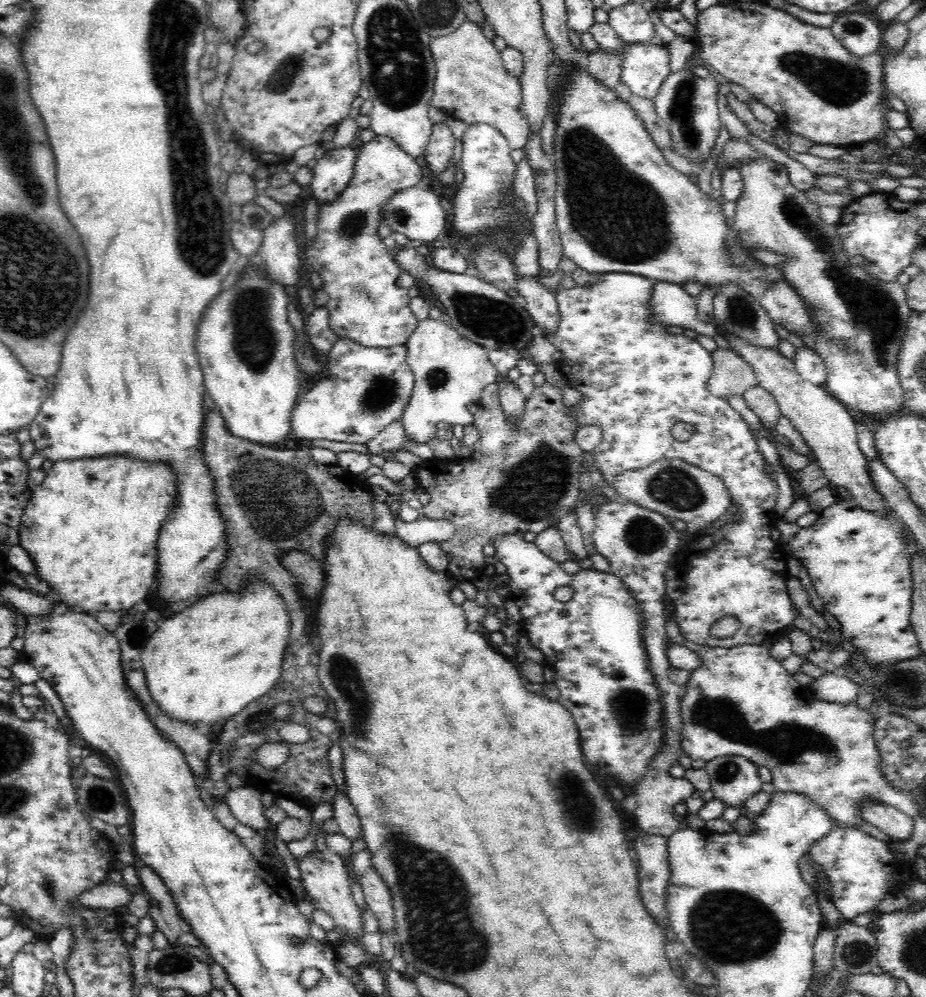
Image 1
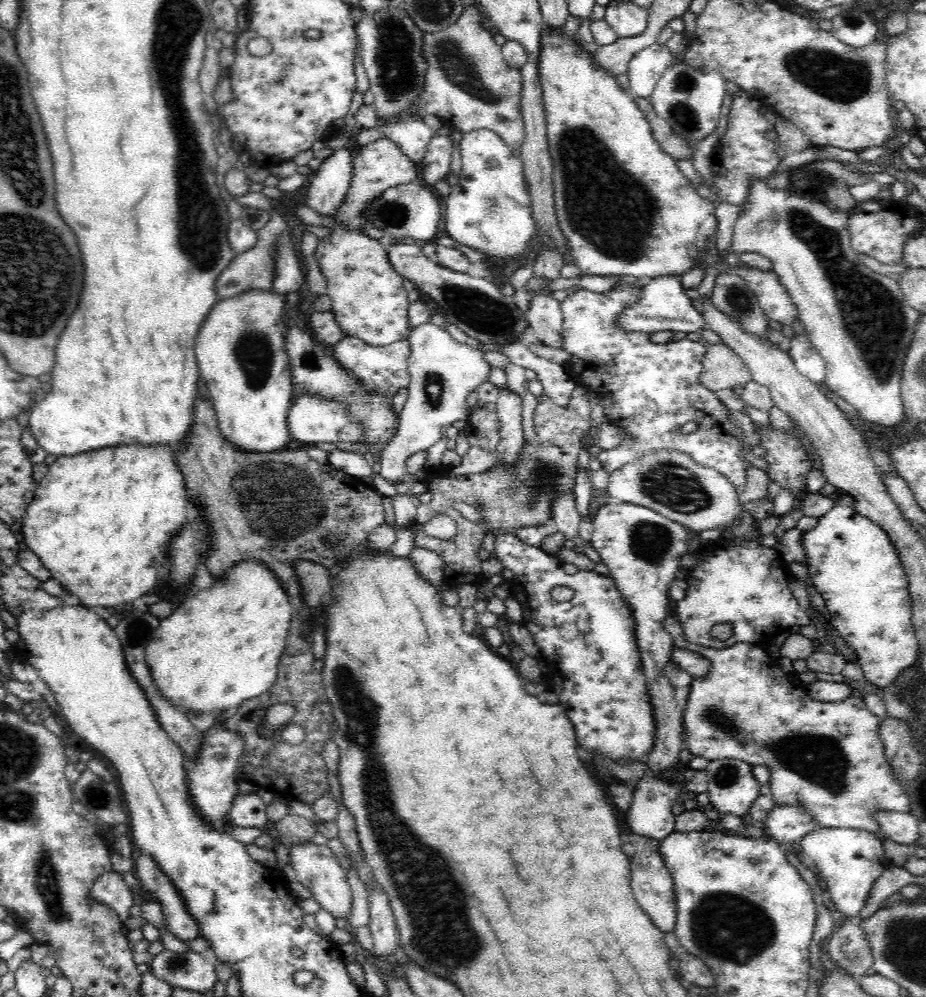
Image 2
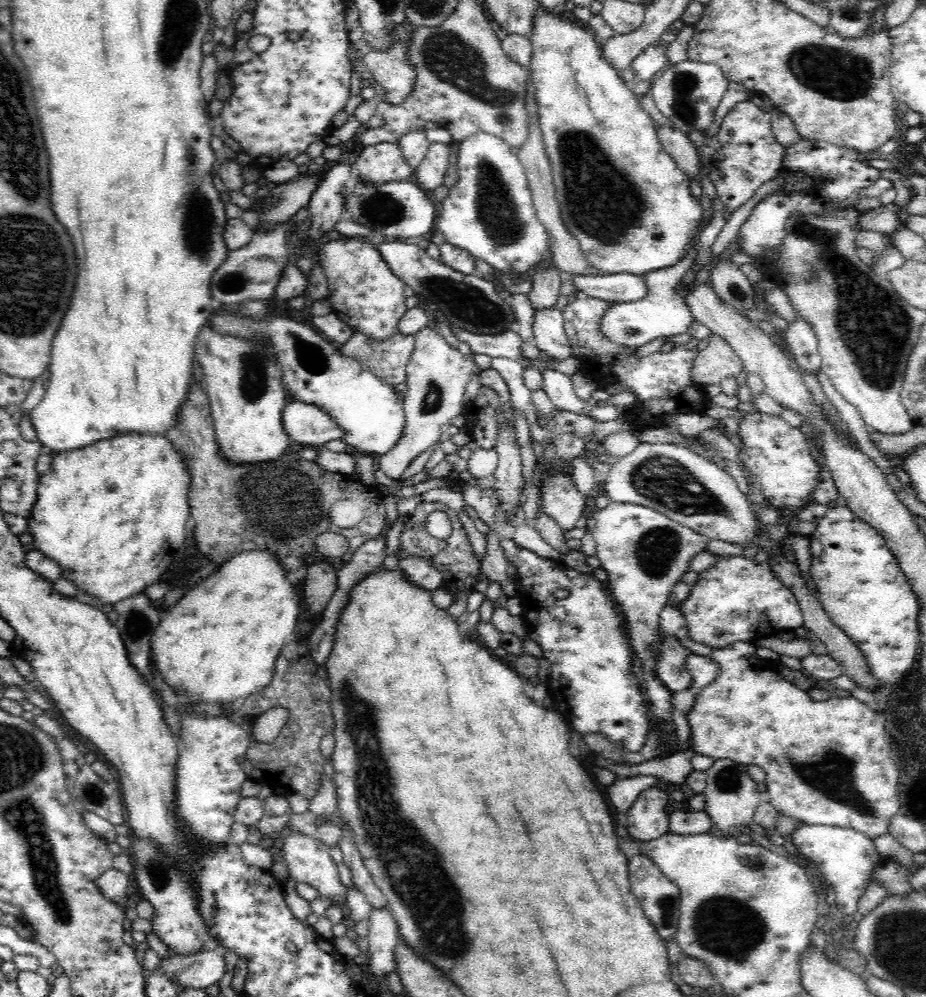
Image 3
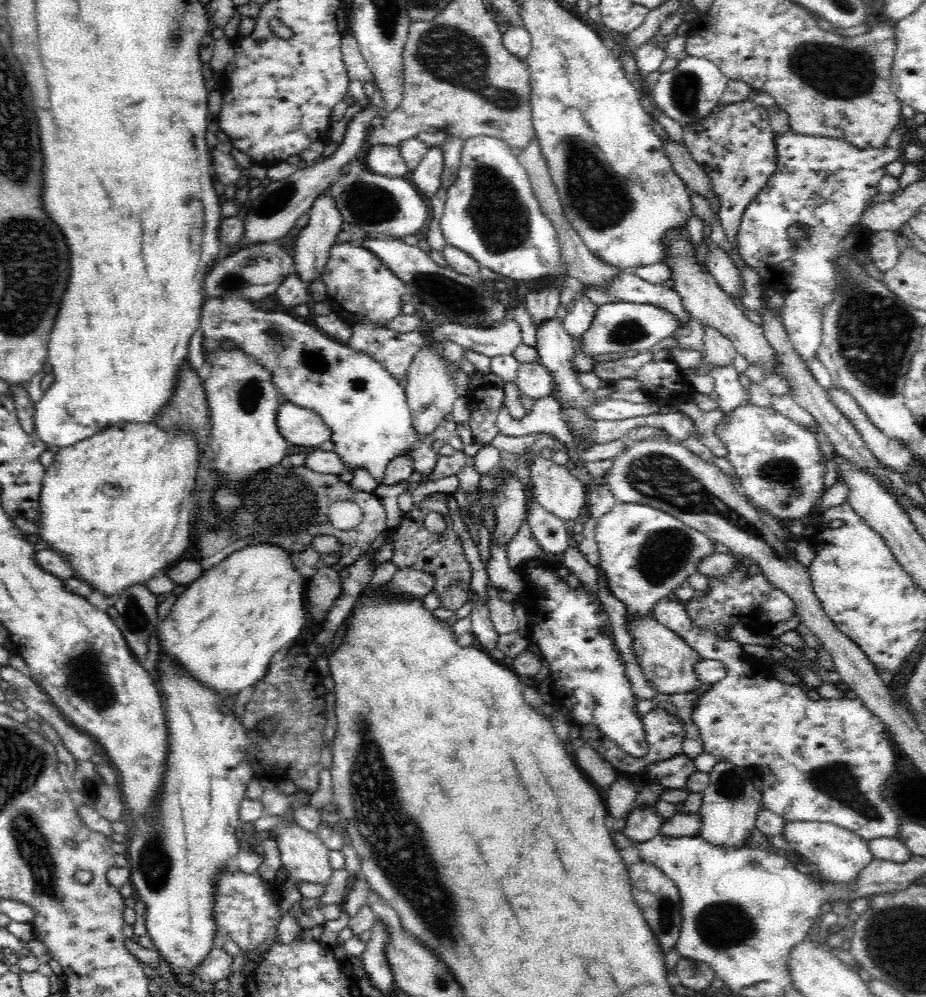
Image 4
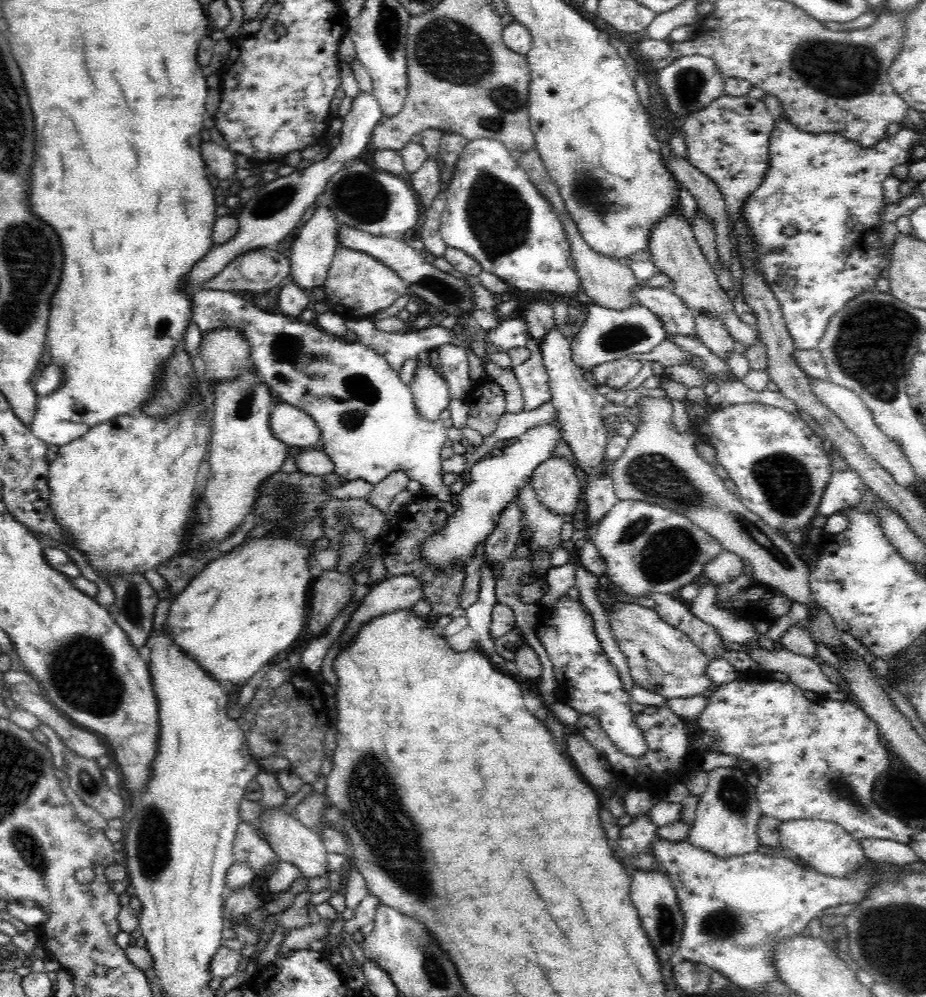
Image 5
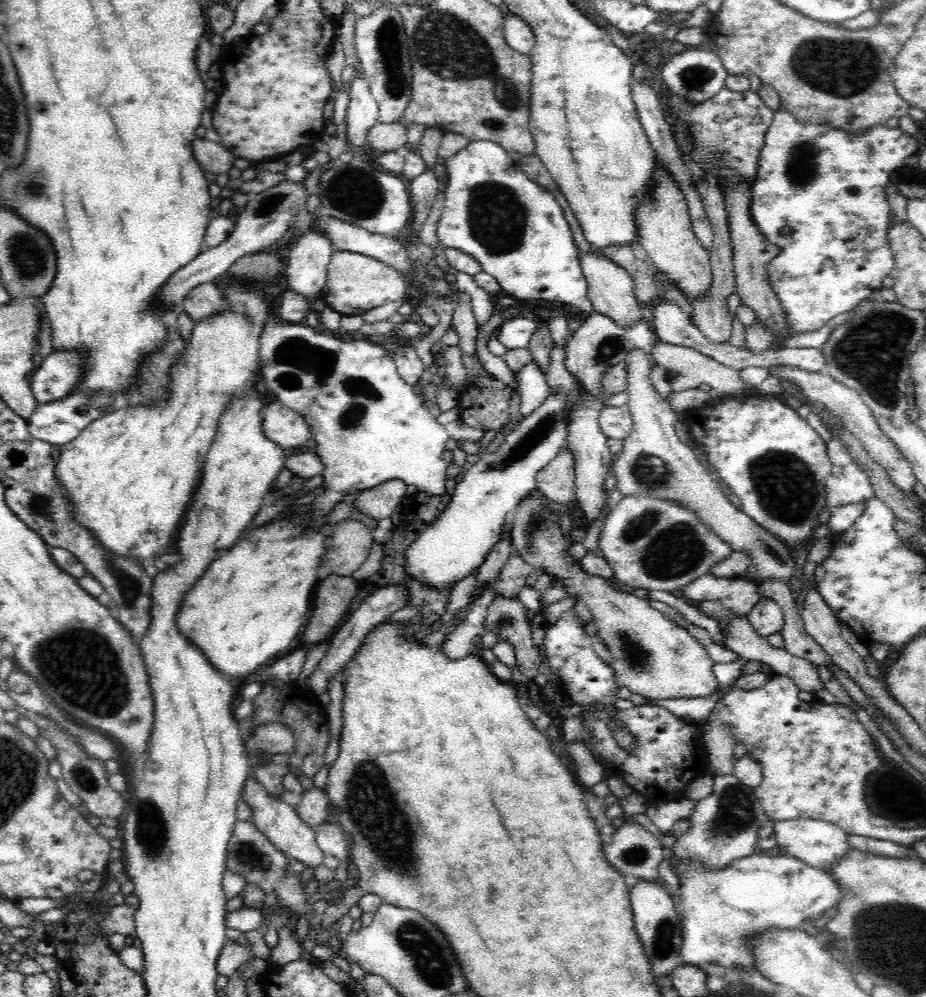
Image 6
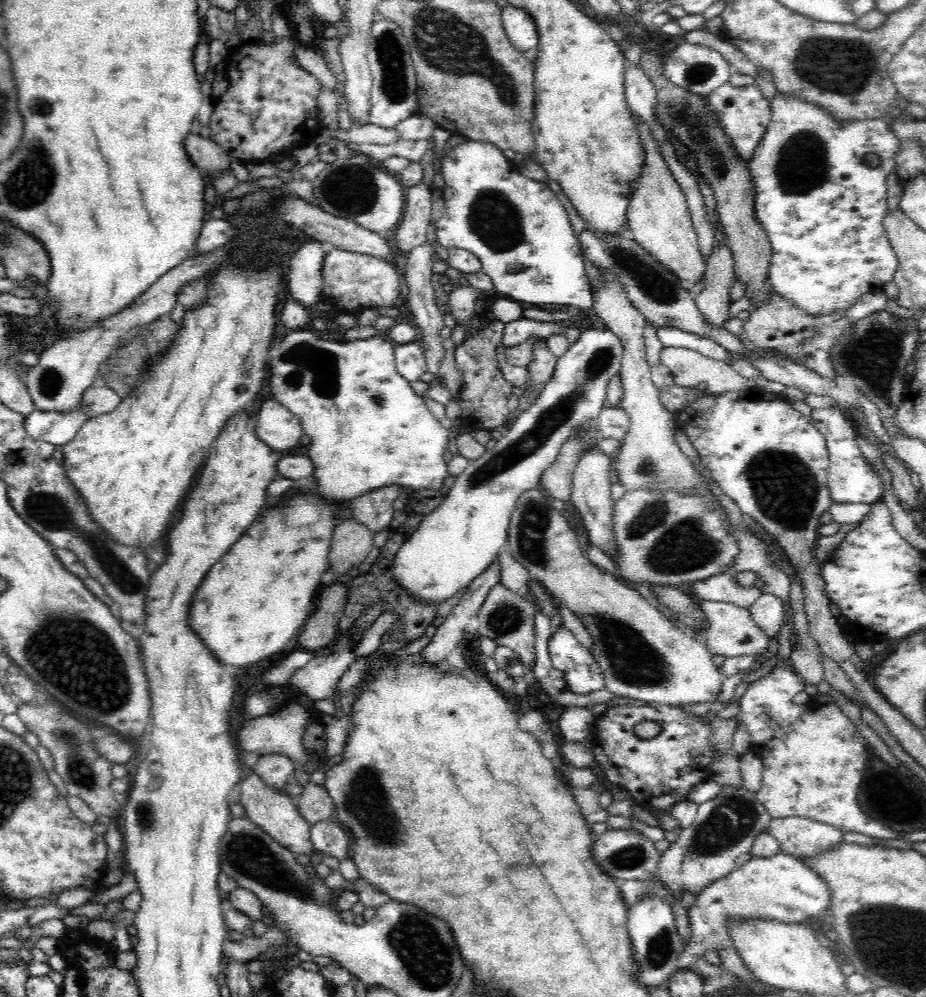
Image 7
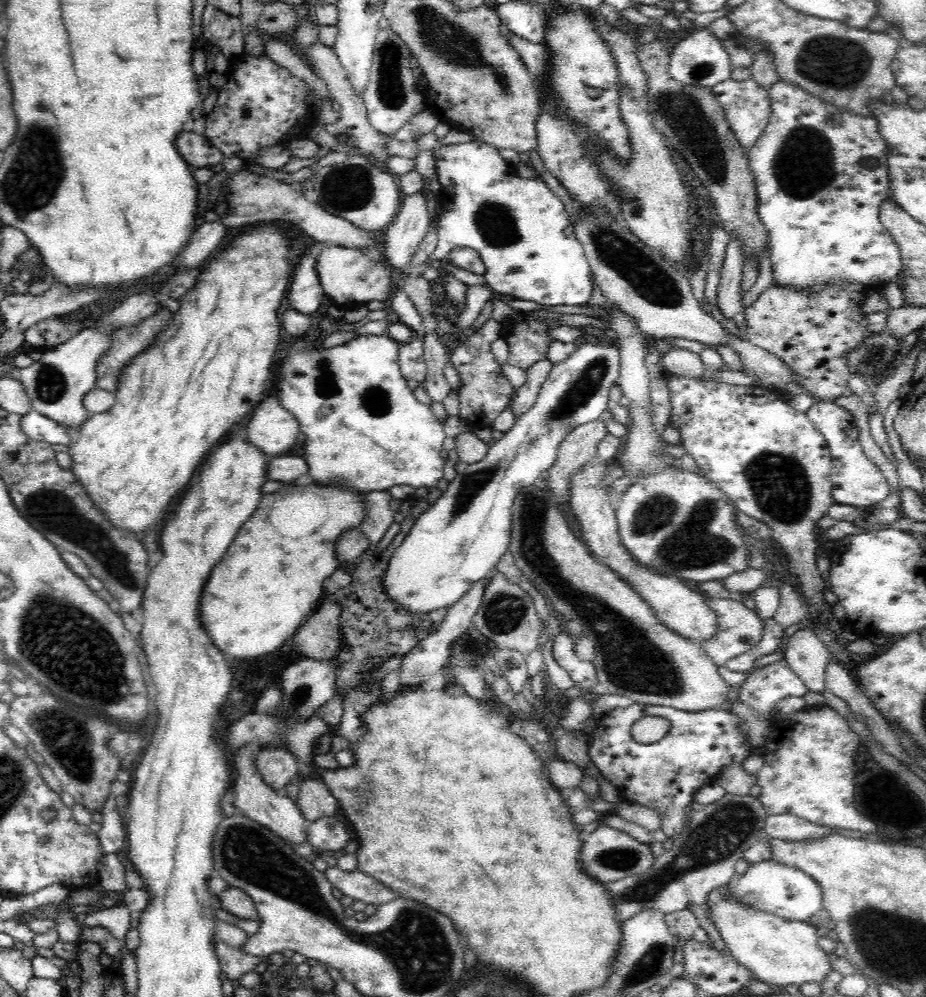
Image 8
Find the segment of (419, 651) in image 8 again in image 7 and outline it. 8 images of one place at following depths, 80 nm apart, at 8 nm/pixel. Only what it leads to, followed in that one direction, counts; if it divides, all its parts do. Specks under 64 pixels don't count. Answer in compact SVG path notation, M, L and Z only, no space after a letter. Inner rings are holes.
M500 559L496 560L476 577L466 588L461 601L450 611L445 621L438 626L436 633L432 636L430 644L422 648L420 659L428 661L436 667L460 644L460 640L466 636L464 628L467 623L475 622L476 615L482 608L488 592L500 582Z

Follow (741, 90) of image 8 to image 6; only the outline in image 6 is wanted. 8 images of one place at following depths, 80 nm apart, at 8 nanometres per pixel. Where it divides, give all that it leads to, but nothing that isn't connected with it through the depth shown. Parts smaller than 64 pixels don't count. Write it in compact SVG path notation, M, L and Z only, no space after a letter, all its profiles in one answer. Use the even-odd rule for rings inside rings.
M725 86L716 96L686 109L681 115L693 136L691 158L701 166L708 178L721 186L734 186L736 182L753 184L773 116L774 111L766 106L758 93L750 89L732 91Z

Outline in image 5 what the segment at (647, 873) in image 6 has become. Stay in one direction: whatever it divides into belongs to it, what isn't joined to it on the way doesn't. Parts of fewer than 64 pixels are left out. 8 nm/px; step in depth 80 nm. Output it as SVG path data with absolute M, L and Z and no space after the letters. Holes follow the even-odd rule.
M650 815L633 816L632 822L620 829L618 846L612 850L620 863L624 864L622 858L627 856L633 862L634 869L658 870L651 854L652 842L657 838L657 828Z

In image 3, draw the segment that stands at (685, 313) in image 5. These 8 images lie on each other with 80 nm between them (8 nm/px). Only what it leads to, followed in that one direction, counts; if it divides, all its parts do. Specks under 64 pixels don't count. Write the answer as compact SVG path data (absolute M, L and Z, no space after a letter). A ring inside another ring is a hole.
M628 272L600 276L574 274L572 278L577 291L586 292L594 298L614 301L614 304L642 300L648 294L643 276Z

